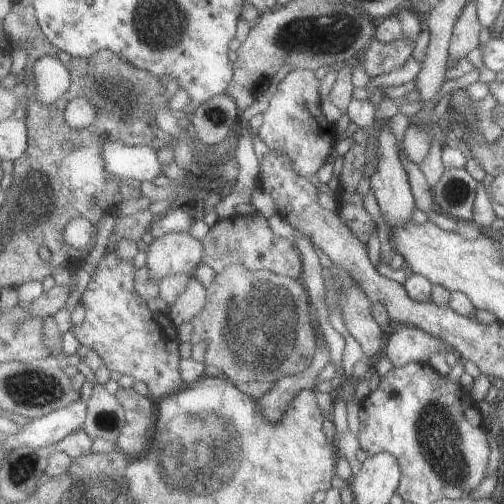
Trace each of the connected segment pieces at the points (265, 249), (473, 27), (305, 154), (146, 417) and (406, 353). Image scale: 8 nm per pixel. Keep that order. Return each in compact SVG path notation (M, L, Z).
M258 212L256 215L234 215L218 220L211 227L209 234L202 238L205 244L203 262L210 265L218 273L230 265L242 265L254 271L270 269L281 275L302 279L304 274L304 259L292 238L282 237L270 226L268 218Z
M477 2L468 3L457 22L451 44L451 60L456 64L466 58L474 48L480 47L479 34L483 29L478 17Z
M296 69L280 84L257 132L272 151L288 153L295 169L309 178L315 178L324 168L339 141L339 127L336 123L330 123L322 110L322 86L323 80L316 76L314 69Z
M121 387L118 398L127 410L127 423L117 442L117 448L128 456L142 456L150 444L150 430L156 428L158 414L151 395L140 394L136 388Z
M404 326L390 338L386 348L387 356L394 366L403 367L411 362L427 362L434 354L457 354L455 348L445 339L434 336L415 326Z

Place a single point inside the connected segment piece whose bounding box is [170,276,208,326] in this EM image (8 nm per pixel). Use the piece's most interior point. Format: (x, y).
(189, 305)

